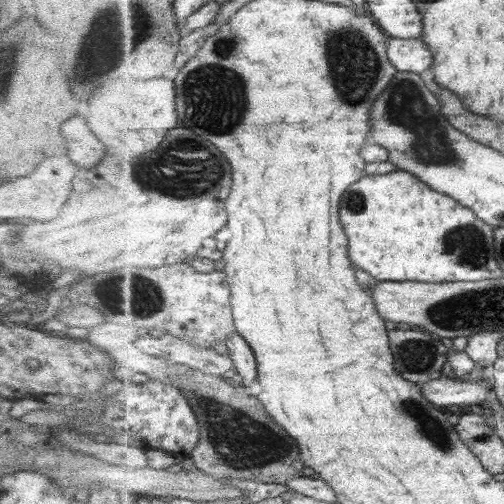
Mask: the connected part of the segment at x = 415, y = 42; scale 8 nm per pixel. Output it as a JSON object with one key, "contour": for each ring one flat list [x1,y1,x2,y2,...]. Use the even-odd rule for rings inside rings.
{"contour":[[391,37,388,42,388,58,401,72,421,74,433,66,433,52,423,39]]}

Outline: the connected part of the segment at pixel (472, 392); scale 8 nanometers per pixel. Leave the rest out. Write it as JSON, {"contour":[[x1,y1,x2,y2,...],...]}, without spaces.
{"contour":[[454,375,443,376,423,383,422,394,439,408,447,406,480,405,490,397,491,384,487,380,467,381]]}

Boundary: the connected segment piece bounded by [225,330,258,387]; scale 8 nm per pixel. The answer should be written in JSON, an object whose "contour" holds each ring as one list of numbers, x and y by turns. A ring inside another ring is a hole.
{"contour":[[236,330,225,342,229,355,233,359,237,374,242,378,242,385,251,386,258,378,258,364,255,353,249,343]]}

